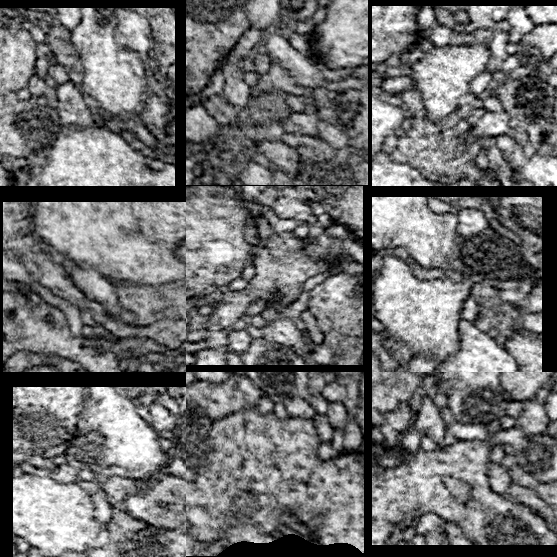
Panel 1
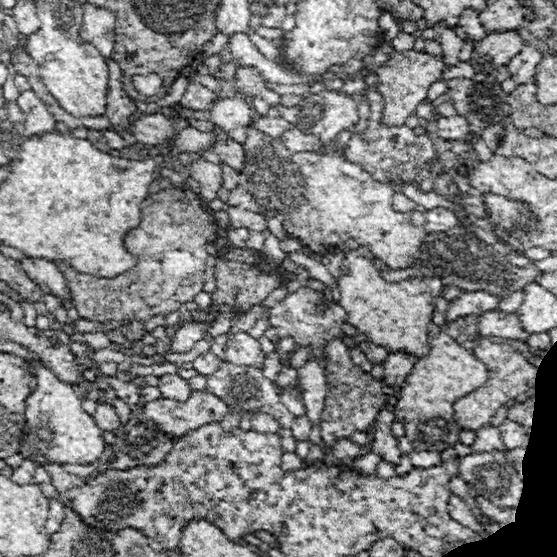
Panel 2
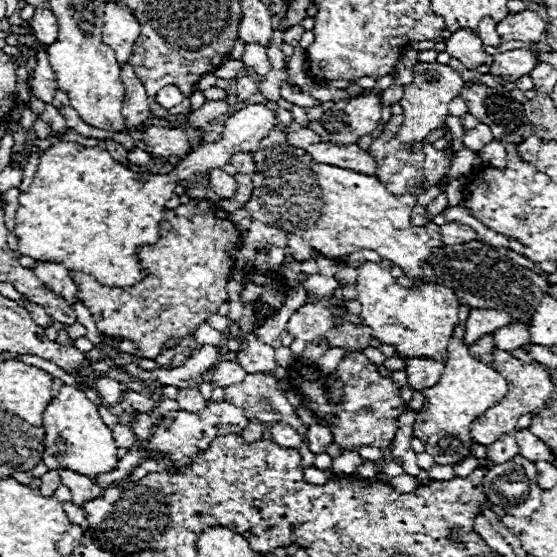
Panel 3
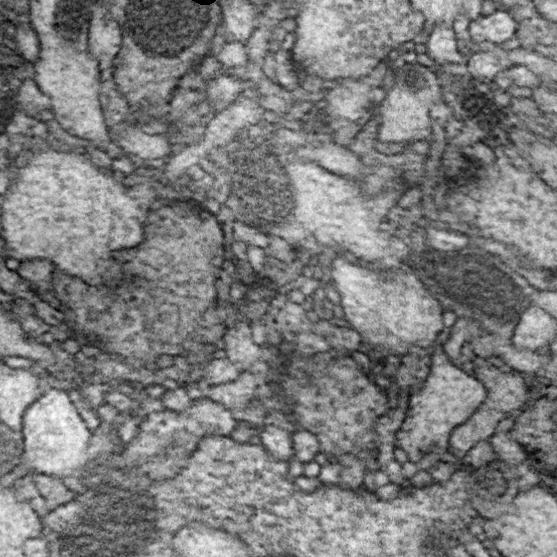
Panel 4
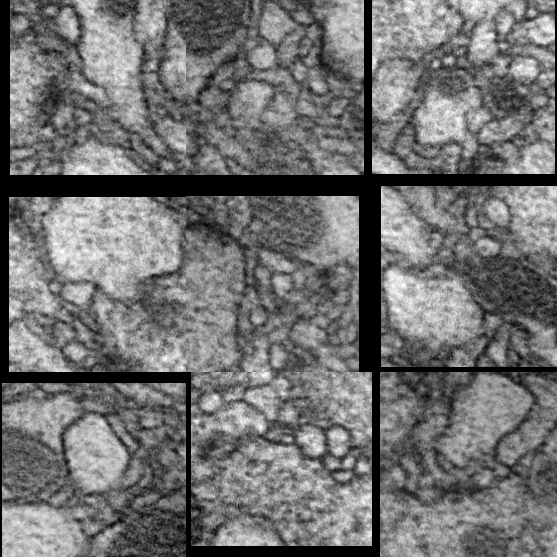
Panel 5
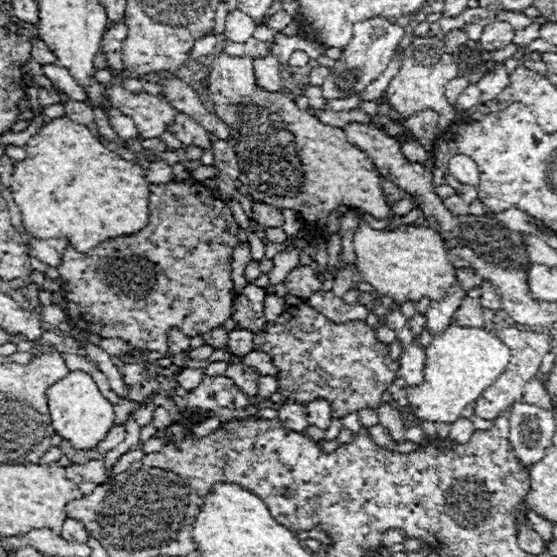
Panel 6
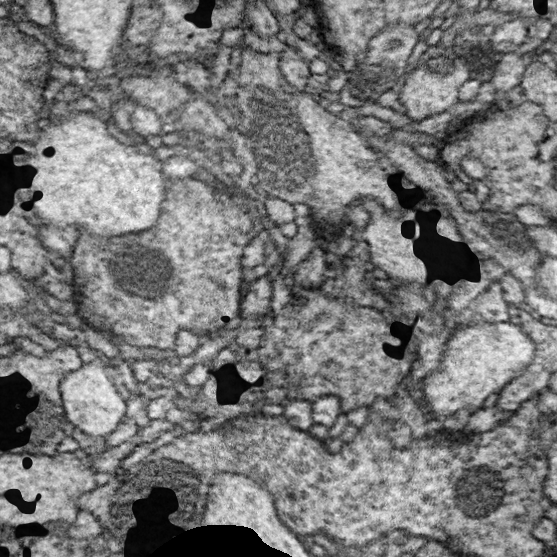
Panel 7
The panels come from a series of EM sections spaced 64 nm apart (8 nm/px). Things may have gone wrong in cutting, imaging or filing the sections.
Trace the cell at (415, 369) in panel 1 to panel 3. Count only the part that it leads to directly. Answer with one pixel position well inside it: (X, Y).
(421, 373)

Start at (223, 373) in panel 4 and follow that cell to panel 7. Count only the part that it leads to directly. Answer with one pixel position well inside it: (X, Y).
(252, 339)

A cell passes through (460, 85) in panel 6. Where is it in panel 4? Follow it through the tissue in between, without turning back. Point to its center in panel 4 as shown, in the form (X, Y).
(441, 112)

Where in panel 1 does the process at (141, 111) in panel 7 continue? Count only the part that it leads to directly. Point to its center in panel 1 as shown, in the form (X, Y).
(114, 76)

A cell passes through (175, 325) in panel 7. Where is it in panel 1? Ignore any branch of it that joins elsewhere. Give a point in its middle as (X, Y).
(215, 255)

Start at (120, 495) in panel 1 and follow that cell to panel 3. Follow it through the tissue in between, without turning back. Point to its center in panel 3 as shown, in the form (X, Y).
(83, 490)

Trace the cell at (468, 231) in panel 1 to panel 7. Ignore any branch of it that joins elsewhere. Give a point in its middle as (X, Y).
(468, 200)

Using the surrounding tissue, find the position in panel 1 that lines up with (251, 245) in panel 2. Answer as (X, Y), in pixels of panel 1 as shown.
(296, 234)

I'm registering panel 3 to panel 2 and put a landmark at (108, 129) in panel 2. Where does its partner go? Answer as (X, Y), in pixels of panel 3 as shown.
(128, 143)

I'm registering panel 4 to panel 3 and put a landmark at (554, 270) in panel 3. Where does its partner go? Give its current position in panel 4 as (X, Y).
(547, 278)

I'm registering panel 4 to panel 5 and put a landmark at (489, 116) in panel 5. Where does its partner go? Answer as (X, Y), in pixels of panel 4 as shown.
(453, 115)

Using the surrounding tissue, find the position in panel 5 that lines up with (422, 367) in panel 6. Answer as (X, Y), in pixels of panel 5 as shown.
(445, 411)

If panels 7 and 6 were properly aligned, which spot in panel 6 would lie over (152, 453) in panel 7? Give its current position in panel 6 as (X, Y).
(140, 461)

